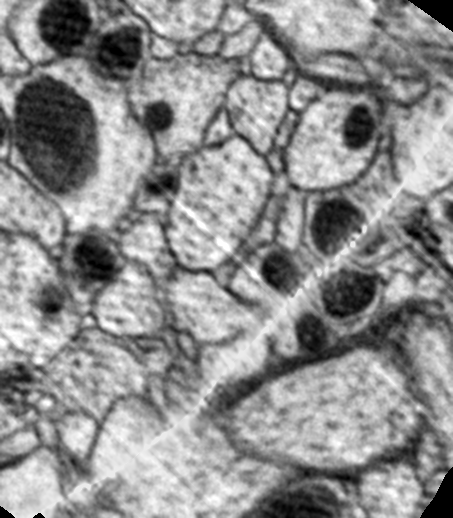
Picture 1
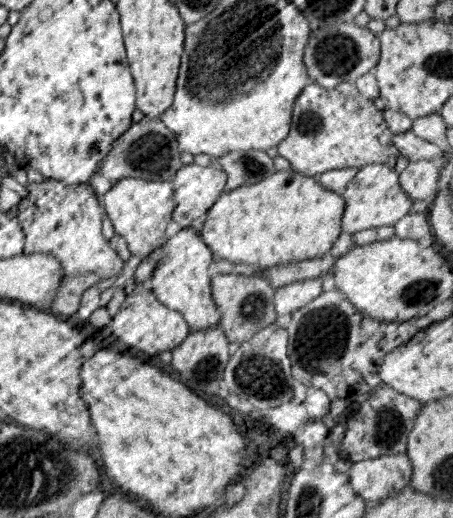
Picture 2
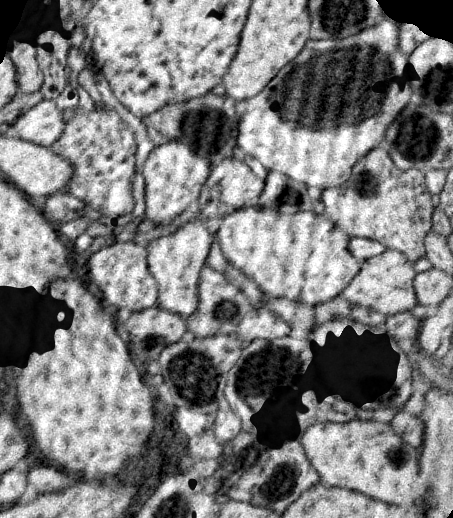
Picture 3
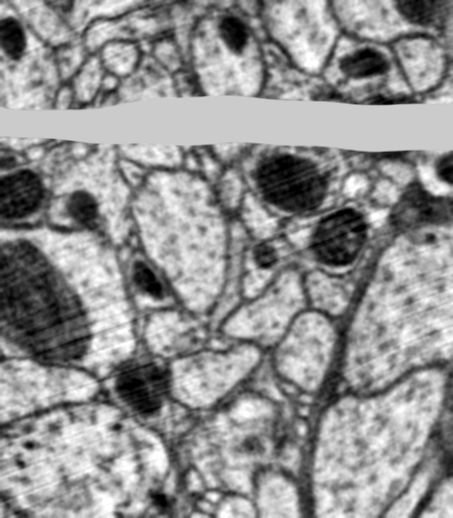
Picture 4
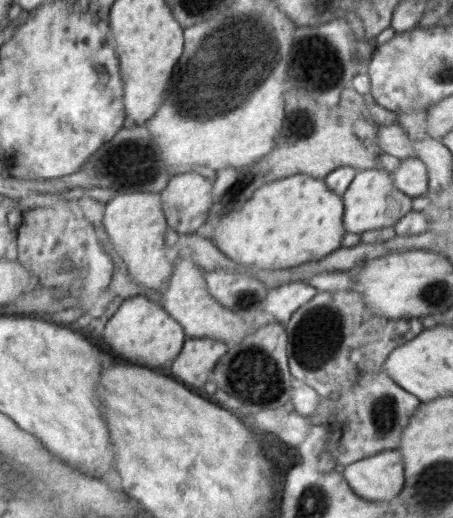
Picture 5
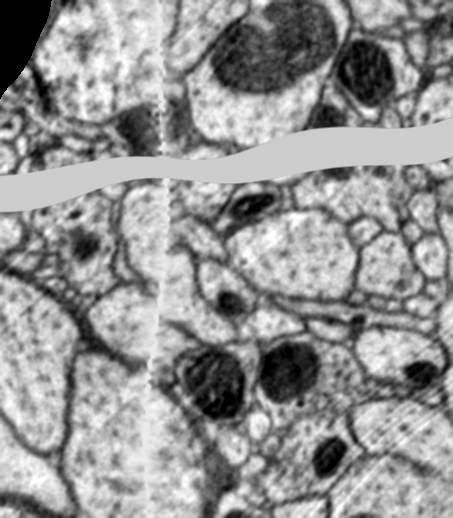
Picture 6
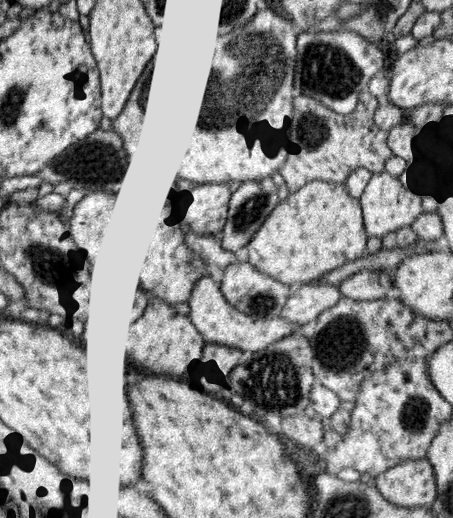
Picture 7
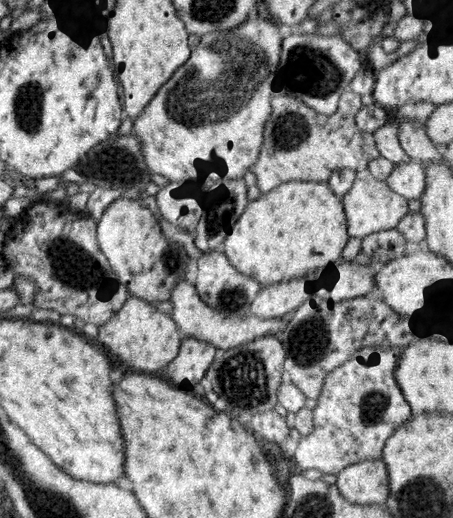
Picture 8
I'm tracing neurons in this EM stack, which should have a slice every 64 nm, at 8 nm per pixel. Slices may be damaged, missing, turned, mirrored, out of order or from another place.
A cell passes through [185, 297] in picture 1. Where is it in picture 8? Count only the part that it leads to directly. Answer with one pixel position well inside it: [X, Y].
[196, 320]

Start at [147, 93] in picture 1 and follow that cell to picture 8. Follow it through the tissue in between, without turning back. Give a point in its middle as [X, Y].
[300, 144]

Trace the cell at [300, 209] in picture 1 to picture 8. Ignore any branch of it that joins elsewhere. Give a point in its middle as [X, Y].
[280, 301]

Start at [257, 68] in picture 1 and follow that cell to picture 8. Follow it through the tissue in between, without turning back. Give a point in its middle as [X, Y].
[408, 180]

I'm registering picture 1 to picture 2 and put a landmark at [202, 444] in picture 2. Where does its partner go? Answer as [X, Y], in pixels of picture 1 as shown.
[369, 381]

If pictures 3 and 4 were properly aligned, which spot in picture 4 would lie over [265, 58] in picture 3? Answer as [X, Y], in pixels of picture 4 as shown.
[46, 378]

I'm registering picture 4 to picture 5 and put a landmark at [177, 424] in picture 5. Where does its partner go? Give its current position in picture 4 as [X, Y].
[397, 301]

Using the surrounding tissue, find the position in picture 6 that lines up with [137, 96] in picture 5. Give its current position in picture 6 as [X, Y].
[188, 44]

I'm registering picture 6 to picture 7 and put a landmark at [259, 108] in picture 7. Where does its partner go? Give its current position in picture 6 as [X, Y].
[281, 82]

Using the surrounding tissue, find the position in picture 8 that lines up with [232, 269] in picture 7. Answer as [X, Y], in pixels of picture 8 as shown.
[208, 263]

